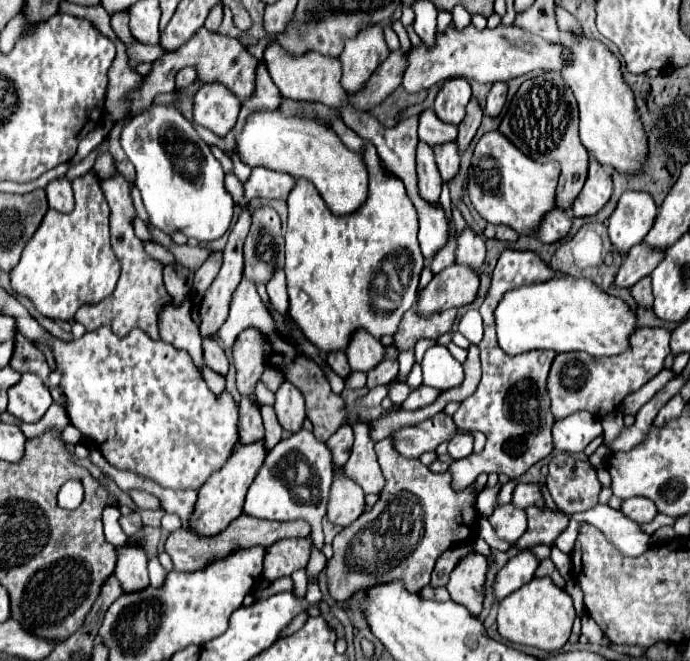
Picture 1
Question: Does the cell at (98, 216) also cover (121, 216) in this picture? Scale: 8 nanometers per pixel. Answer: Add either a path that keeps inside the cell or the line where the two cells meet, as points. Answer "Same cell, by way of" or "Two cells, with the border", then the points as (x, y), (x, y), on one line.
Two cells, with the border (110, 207), (110, 215)

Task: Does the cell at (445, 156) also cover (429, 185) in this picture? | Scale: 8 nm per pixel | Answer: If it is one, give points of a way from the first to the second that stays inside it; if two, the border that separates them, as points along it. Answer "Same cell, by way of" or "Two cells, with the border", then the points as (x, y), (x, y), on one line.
Two cells, with the border (433, 146), (434, 153), (436, 156), (436, 163), (438, 164), (440, 175), (442, 176), (443, 182)

